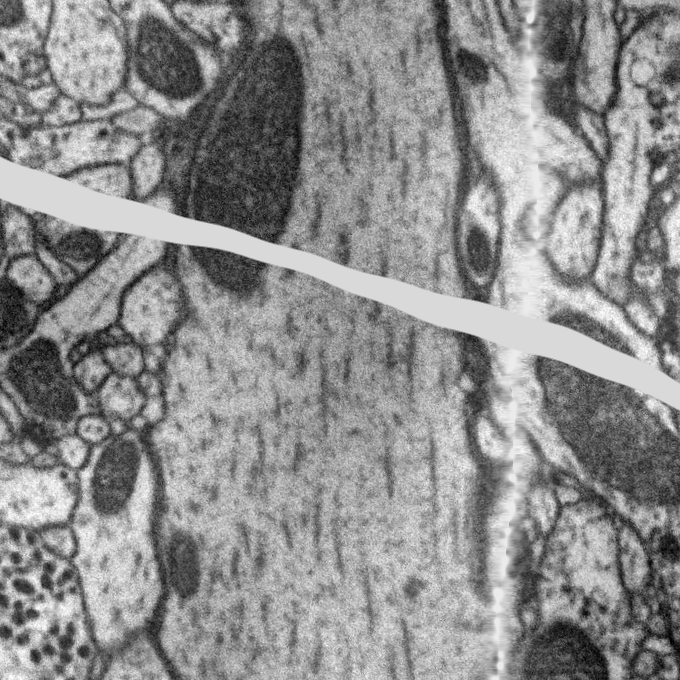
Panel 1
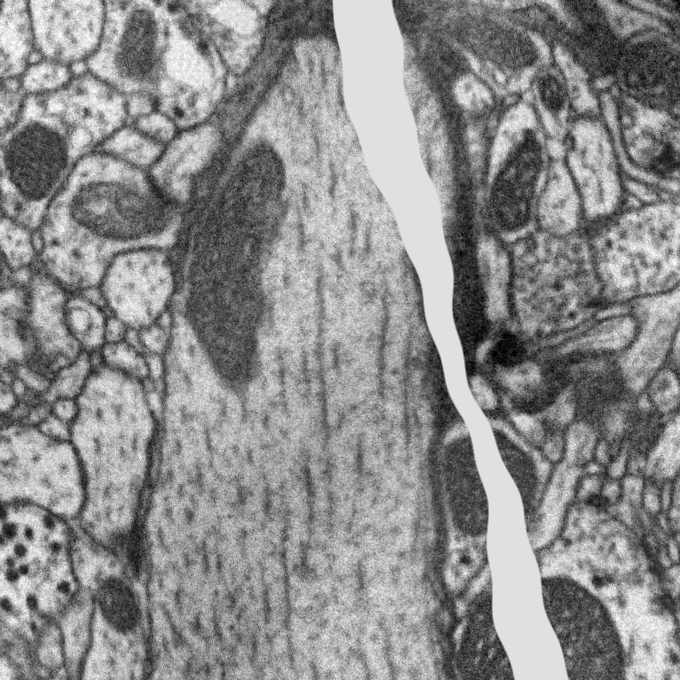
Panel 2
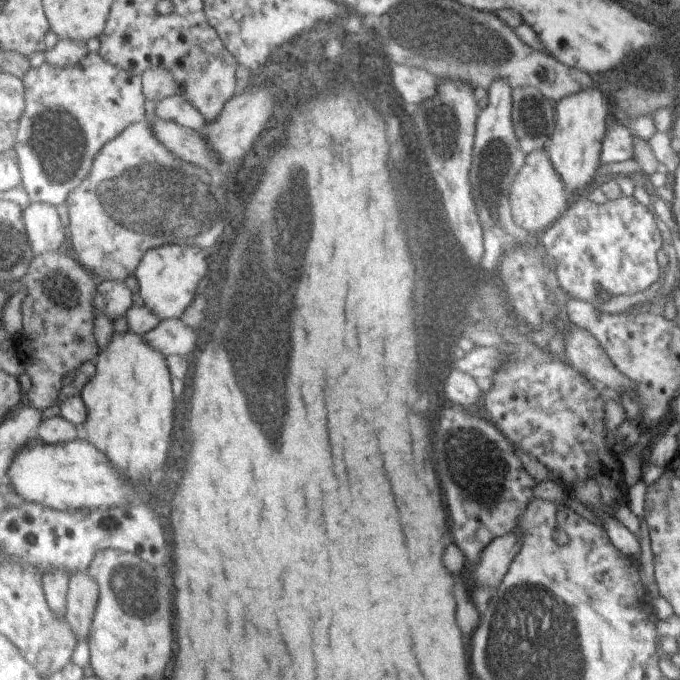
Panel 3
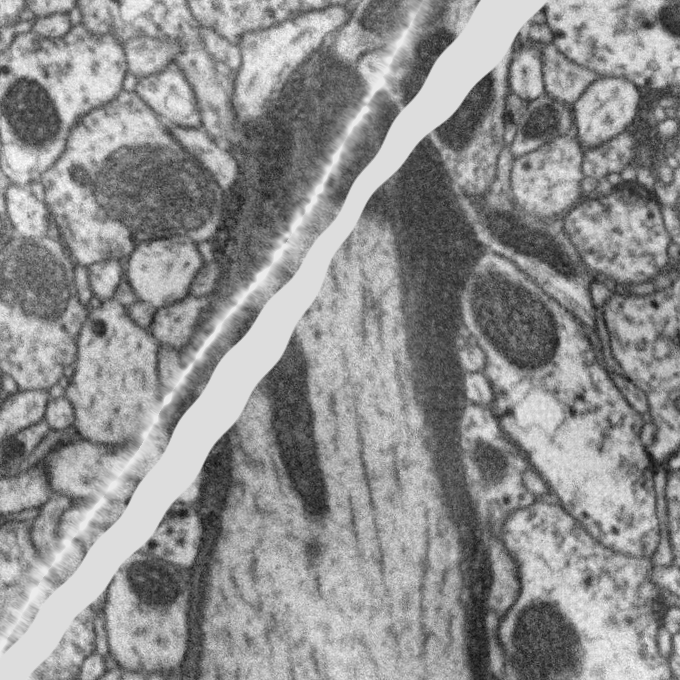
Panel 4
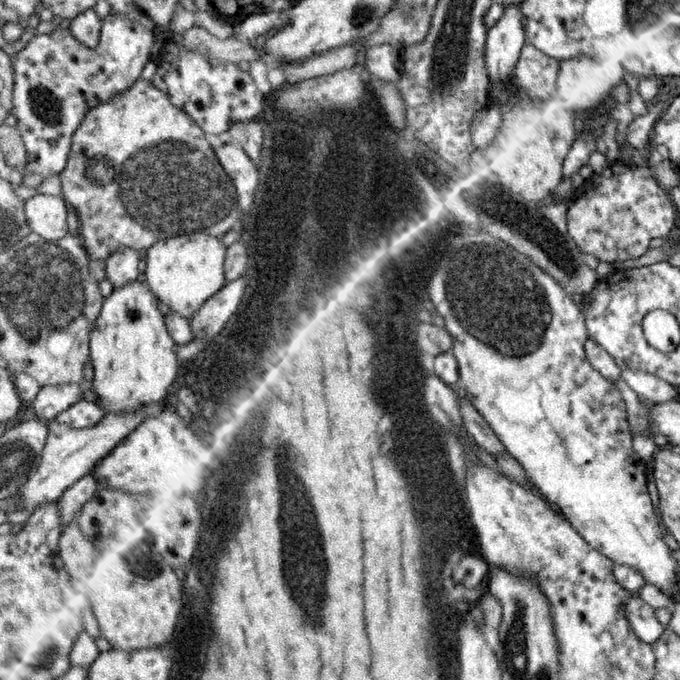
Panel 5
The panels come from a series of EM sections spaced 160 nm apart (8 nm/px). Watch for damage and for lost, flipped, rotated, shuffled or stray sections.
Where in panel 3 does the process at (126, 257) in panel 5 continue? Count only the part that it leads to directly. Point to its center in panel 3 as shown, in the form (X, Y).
(114, 300)

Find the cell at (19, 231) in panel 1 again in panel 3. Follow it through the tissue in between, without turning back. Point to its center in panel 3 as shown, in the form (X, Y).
(2, 173)

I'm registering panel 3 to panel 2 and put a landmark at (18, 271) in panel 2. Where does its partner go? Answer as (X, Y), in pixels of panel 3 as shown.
(44, 264)

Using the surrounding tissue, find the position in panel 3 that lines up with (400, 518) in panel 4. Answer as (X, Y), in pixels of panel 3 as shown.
(373, 510)

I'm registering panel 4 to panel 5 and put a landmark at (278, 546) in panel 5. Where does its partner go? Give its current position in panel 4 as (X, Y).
(296, 556)

